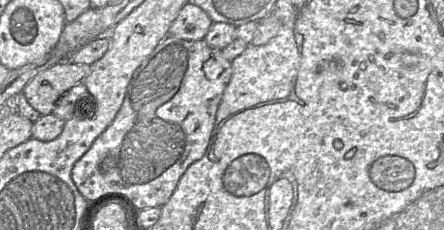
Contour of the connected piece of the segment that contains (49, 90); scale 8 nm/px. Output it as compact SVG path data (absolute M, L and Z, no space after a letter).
M63 61L40 71L23 88L28 104L40 115L52 114L61 97L73 86L83 83L90 66Z

